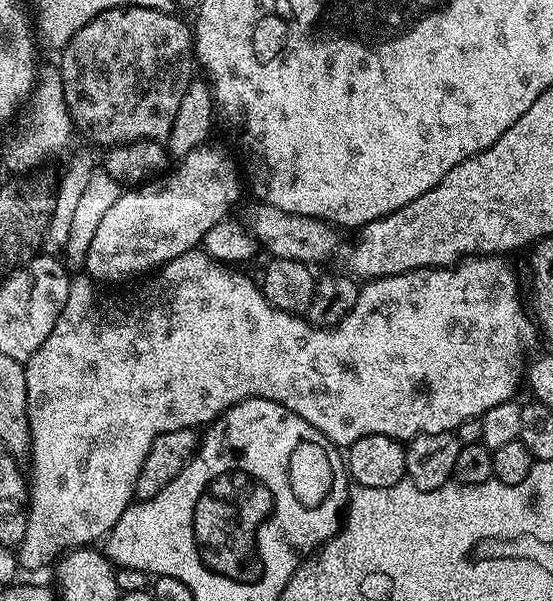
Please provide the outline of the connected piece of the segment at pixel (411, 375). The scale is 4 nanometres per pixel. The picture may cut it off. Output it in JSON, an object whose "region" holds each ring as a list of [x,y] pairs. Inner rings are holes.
{"region":[[[196,248],[185,252],[181,256],[177,256],[173,260],[169,260],[165,265],[160,266],[158,270],[154,271],[142,283],[136,294],[131,294],[128,298],[103,298],[99,302],[99,298],[95,295],[97,289],[96,283],[86,276],[76,277],[72,281],[69,288],[69,300],[65,300],[65,308],[61,308],[61,316],[57,316],[57,324],[53,324],[53,332],[49,332],[49,336],[45,340],[45,344],[41,344],[41,348],[37,348],[37,352],[33,352],[33,356],[25,364],[27,371],[25,372],[25,388],[27,389],[27,407],[29,408],[29,428],[31,429],[31,452],[29,455],[29,463],[31,462],[31,476],[29,472],[29,505],[27,507],[27,531],[21,540],[21,544],[17,548],[17,557],[19,565],[24,571],[39,570],[42,566],[50,567],[64,552],[72,548],[83,548],[88,544],[95,544],[95,541],[106,539],[110,534],[111,529],[117,524],[117,520],[121,520],[121,512],[125,512],[127,507],[131,505],[135,498],[135,485],[137,484],[137,476],[141,472],[141,464],[145,464],[145,456],[149,456],[149,448],[153,448],[153,440],[157,440],[157,436],[161,436],[165,432],[177,432],[181,428],[203,428],[208,424],[220,418],[222,414],[231,406],[237,405],[238,402],[243,402],[246,398],[264,398],[265,400],[273,400],[277,404],[281,404],[285,408],[289,408],[289,412],[293,412],[297,416],[301,416],[301,420],[305,420],[309,424],[313,424],[313,428],[317,428],[317,432],[321,432],[321,436],[325,436],[328,443],[332,447],[346,448],[352,446],[357,440],[361,440],[365,436],[389,436],[396,437],[400,442],[406,444],[411,439],[416,438],[420,434],[436,434],[437,432],[454,432],[462,422],[470,418],[479,418],[484,410],[493,408],[502,402],[510,402],[516,397],[515,389],[521,386],[522,369],[519,362],[523,353],[530,348],[535,342],[535,334],[537,338],[537,326],[533,321],[532,315],[525,309],[525,302],[519,299],[519,282],[515,279],[515,274],[511,271],[511,266],[503,256],[468,256],[455,263],[453,268],[432,268],[429,270],[410,270],[404,274],[391,274],[388,278],[372,278],[364,281],[359,288],[359,295],[357,296],[357,304],[353,304],[353,308],[340,322],[335,326],[330,326],[328,330],[320,330],[318,326],[310,326],[307,323],[306,317],[298,314],[289,314],[281,312],[277,308],[273,308],[273,304],[269,304],[265,300],[260,283],[255,282],[251,278],[246,278],[243,274],[237,274],[233,270],[226,270],[219,262],[214,262],[207,254],[202,254],[202,249]]]}

